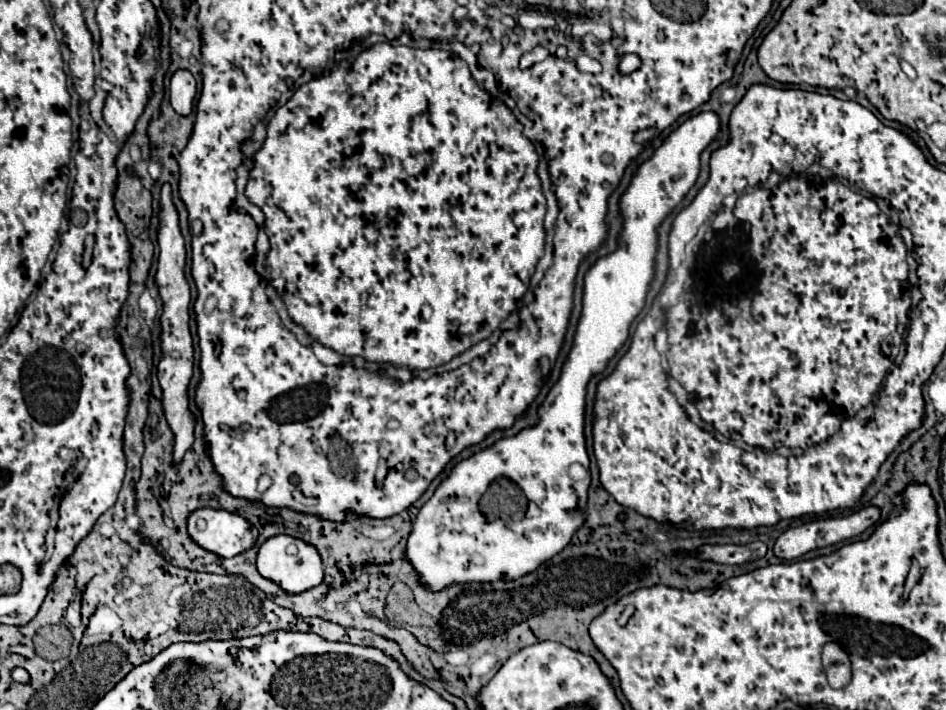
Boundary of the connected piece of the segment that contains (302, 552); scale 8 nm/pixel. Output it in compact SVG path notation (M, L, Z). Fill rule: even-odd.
M291 535L269 537L259 549L257 569L265 579L271 579L273 583L281 585L287 593L303 593L323 581L323 561L315 545L303 539L295 539Z

